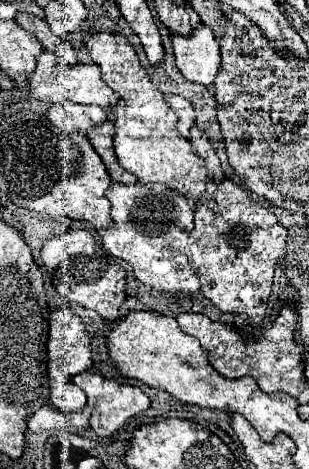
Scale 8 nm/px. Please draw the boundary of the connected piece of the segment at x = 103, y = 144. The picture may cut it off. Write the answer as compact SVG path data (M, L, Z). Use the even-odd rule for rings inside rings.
M106 120L104 124L98 124L96 128L90 128L86 132L86 138L90 140L90 144L94 146L94 150L98 152L98 156L102 158L112 182L122 182L122 184L134 184L136 176L124 168L120 168L116 154L114 154L114 122Z

